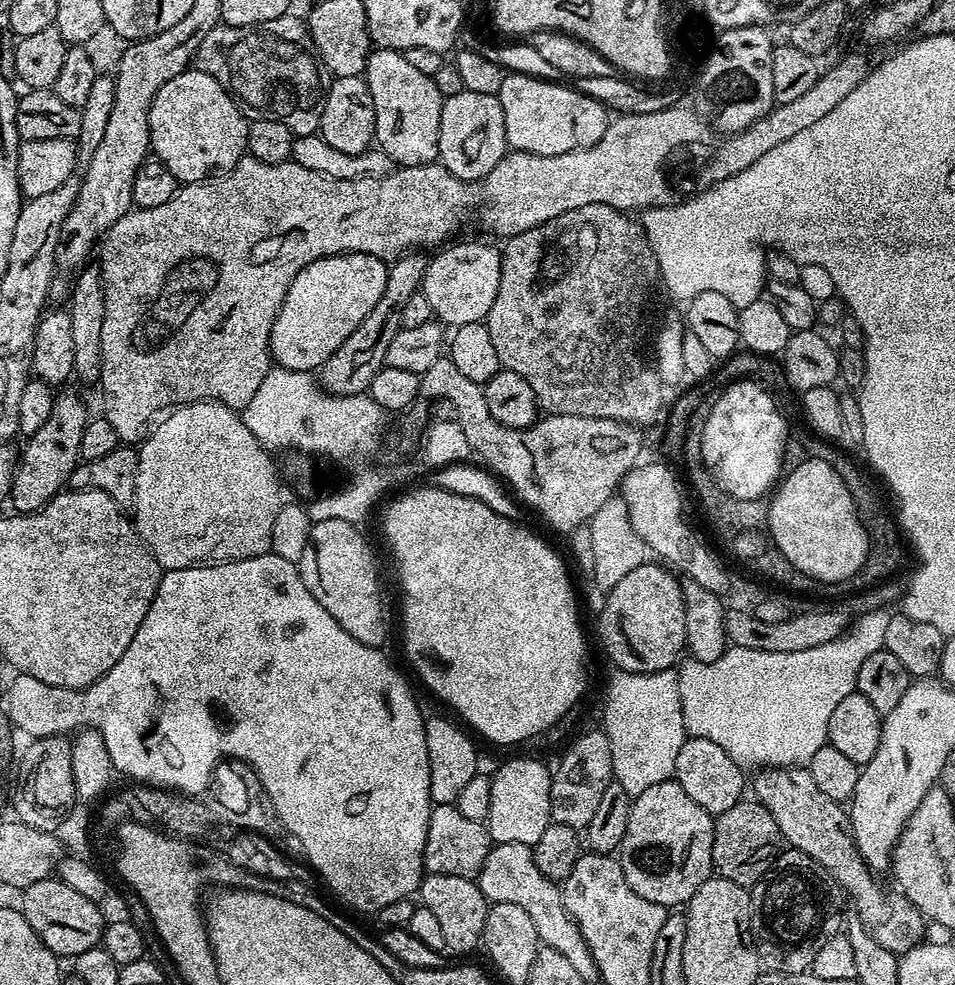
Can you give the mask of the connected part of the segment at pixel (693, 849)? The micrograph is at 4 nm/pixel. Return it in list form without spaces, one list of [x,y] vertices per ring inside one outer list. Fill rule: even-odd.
[[[667,779],[650,786],[640,796],[635,797],[630,810],[630,822],[626,822],[626,838],[622,838],[618,849],[618,859],[626,874],[626,882],[642,898],[658,902],[664,908],[675,909],[675,904],[687,905],[689,898],[713,875],[712,867],[712,826],[714,820],[709,812],[694,802],[686,790],[675,779]]]

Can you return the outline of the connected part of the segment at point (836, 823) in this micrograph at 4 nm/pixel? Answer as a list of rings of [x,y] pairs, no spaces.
[[[768,766],[756,776],[756,781],[751,781],[750,788],[753,788],[755,799],[760,801],[762,806],[766,806],[766,810],[770,810],[770,814],[774,814],[774,822],[778,822],[778,830],[781,837],[785,841],[788,840],[793,849],[798,852],[810,854],[810,858],[814,858],[814,862],[818,862],[828,871],[829,877],[840,885],[843,895],[852,899],[856,906],[855,915],[864,923],[868,932],[874,934],[874,938],[878,938],[878,942],[882,942],[882,946],[886,946],[886,950],[903,954],[917,944],[921,943],[926,927],[924,915],[918,911],[906,899],[904,893],[899,890],[887,892],[882,885],[879,884],[877,877],[864,859],[860,856],[860,851],[856,848],[856,839],[852,836],[852,822],[849,813],[846,811],[845,805],[839,800],[829,798],[822,789],[820,789],[814,778],[809,774],[807,767],[804,766]]]

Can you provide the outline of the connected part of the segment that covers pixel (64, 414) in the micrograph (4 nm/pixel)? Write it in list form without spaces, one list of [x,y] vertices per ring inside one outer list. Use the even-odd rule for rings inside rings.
[[[64,392],[55,397],[50,418],[46,418],[46,423],[33,436],[27,437],[28,445],[18,456],[10,493],[10,501],[17,513],[36,512],[68,484],[68,475],[80,460],[80,439],[89,419],[88,408],[78,393]]]

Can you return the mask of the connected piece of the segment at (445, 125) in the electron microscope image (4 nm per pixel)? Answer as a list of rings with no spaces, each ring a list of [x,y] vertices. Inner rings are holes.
[[[465,91],[444,97],[438,146],[439,163],[450,170],[450,174],[463,180],[478,181],[490,174],[490,170],[494,170],[494,166],[502,162],[505,152],[509,151],[500,97]]]

